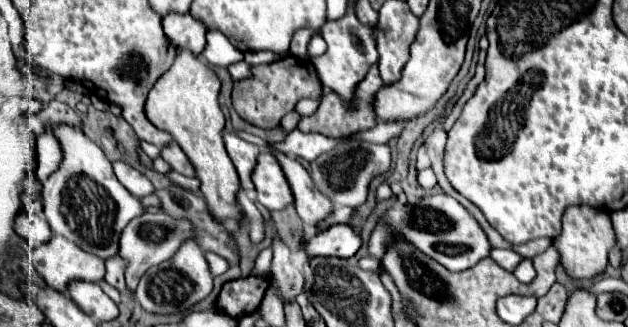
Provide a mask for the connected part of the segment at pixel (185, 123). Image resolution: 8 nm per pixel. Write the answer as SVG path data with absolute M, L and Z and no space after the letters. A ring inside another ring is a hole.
M180 51L172 67L150 89L144 111L150 123L170 133L172 139L188 155L190 163L196 169L196 177L200 179L200 191L204 195L210 215L216 221L234 219L236 223L240 223L242 221L242 209L238 205L240 179L222 143L224 115L218 105L218 91L220 91L218 77L190 51Z

